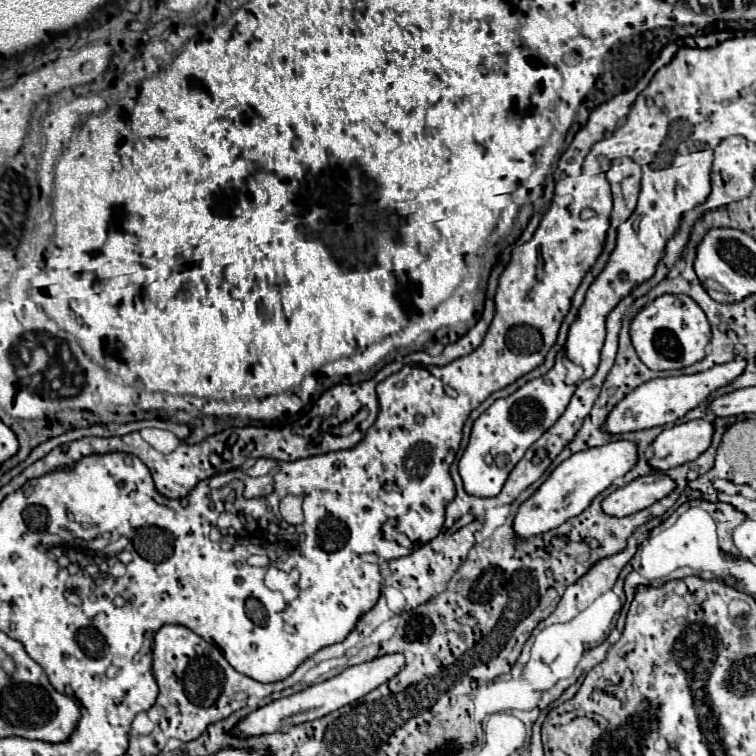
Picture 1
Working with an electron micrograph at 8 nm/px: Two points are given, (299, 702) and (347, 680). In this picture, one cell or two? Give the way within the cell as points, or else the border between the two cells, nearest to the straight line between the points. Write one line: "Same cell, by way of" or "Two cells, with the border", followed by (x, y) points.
Same cell, by way of (323, 693)

